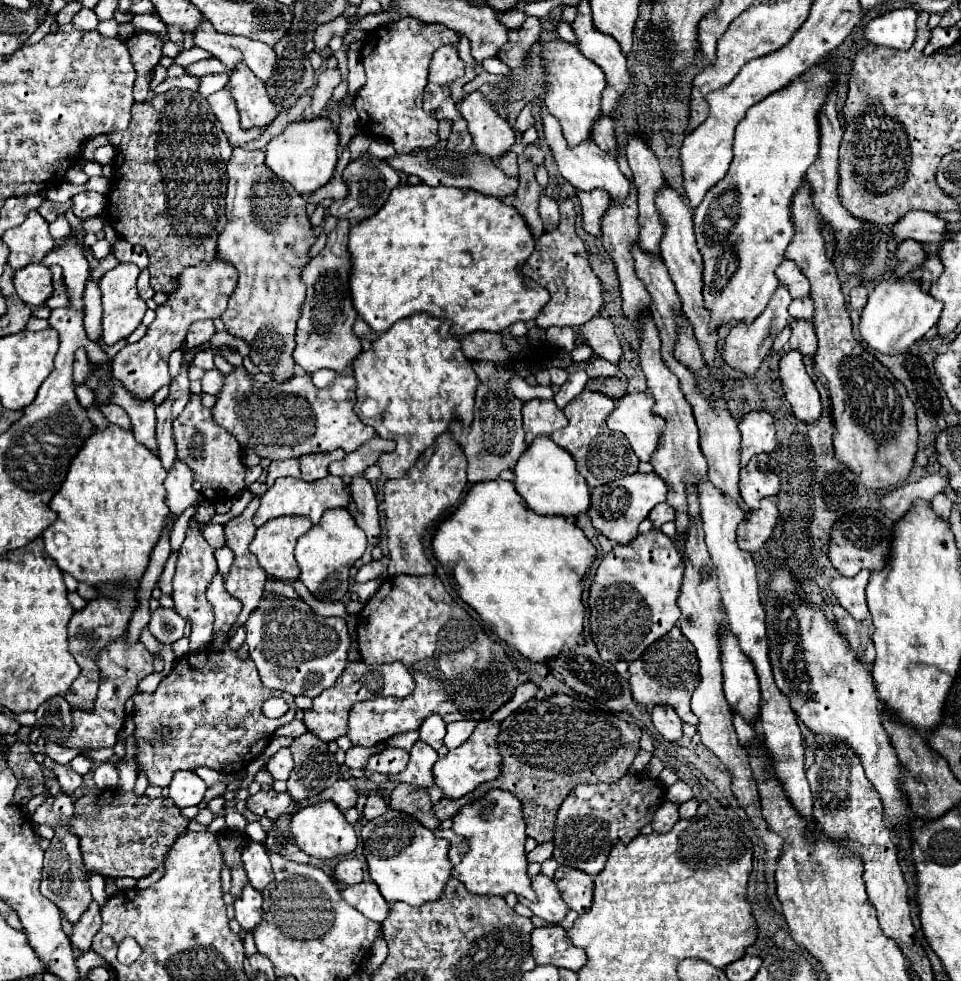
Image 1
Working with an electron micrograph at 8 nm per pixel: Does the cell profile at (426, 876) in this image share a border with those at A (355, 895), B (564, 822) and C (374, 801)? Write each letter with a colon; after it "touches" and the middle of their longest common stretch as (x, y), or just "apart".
A: touches (380, 892)
B: apart
C: touches (379, 815)

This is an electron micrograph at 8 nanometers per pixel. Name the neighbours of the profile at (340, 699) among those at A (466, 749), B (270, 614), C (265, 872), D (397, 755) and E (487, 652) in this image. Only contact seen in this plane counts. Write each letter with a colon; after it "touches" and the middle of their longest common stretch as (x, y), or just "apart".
A: apart
B: touches (334, 683)
C: apart
D: apart
E: touches (382, 696)

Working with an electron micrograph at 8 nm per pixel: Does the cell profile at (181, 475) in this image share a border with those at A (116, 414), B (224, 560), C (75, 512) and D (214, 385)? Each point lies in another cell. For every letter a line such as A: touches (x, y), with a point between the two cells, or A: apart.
A: apart
B: apart
C: touches (166, 495)
D: apart

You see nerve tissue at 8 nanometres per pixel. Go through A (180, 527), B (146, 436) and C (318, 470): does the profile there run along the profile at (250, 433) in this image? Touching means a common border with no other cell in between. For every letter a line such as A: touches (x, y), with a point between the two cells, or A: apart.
A: apart
B: apart
C: touches (323, 452)

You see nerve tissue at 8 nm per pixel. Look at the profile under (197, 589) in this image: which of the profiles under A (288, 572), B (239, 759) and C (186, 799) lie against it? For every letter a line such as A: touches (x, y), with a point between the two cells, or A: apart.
A: apart
B: touches (201, 651)
C: apart

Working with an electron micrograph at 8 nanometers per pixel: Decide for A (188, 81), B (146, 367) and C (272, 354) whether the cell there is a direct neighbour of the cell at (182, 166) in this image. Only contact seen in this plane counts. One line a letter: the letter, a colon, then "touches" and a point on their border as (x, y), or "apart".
A: touches (177, 88)
B: touches (189, 267)
C: touches (224, 202)

